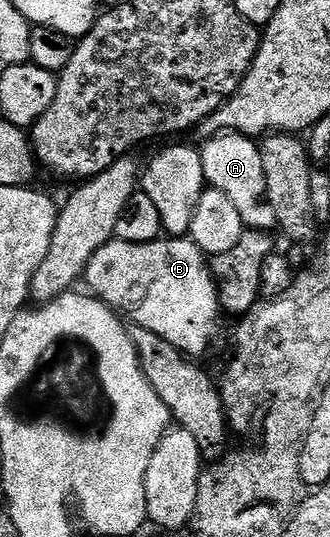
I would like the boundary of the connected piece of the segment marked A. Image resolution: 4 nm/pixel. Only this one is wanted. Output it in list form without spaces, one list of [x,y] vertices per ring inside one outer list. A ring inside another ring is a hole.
[[[222,133],[204,140],[205,147],[200,148],[203,161],[205,182],[212,190],[227,193],[227,198],[235,205],[239,217],[243,217],[246,228],[250,231],[272,232],[277,227],[275,209],[271,209],[271,201],[267,197],[267,176],[263,174],[263,157],[256,138],[236,133]]]

